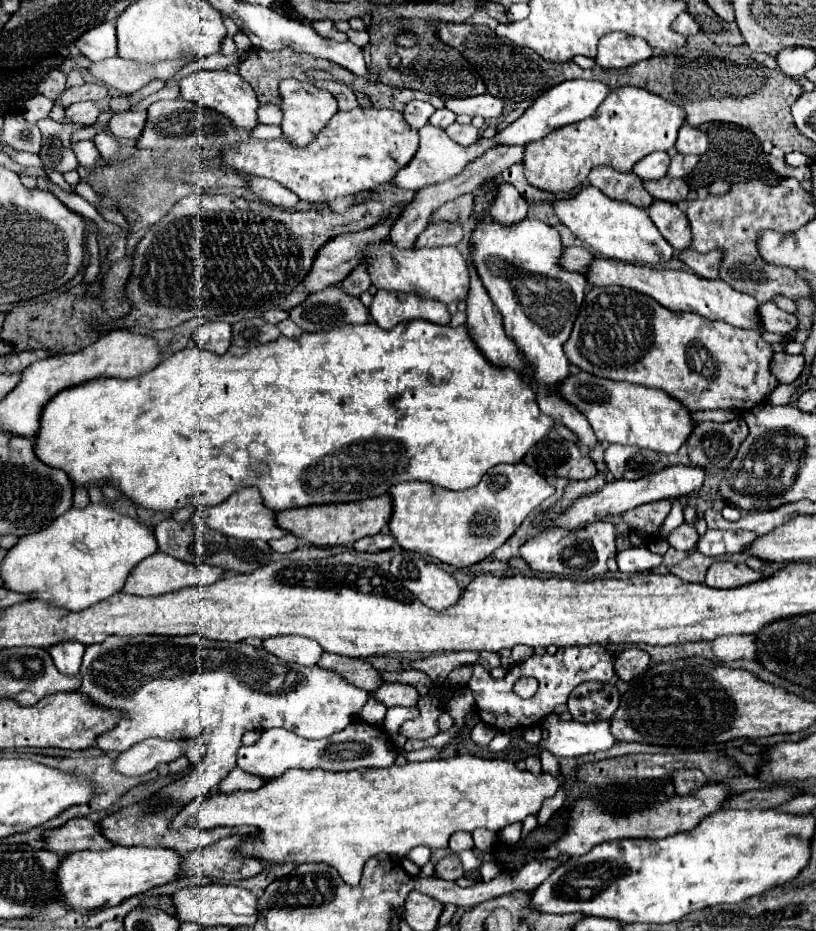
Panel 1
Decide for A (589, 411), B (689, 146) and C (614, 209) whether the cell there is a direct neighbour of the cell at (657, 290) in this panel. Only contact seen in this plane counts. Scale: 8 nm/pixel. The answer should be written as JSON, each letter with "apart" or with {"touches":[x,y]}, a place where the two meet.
{"A":"apart","B":"apart","C":{"touches":[628,262]}}

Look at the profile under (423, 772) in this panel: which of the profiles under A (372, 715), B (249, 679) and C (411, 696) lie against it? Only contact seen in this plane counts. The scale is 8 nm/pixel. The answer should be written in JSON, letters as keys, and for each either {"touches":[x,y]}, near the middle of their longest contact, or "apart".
{"A":"apart","B":{"touches":[195,798]},"C":"apart"}

